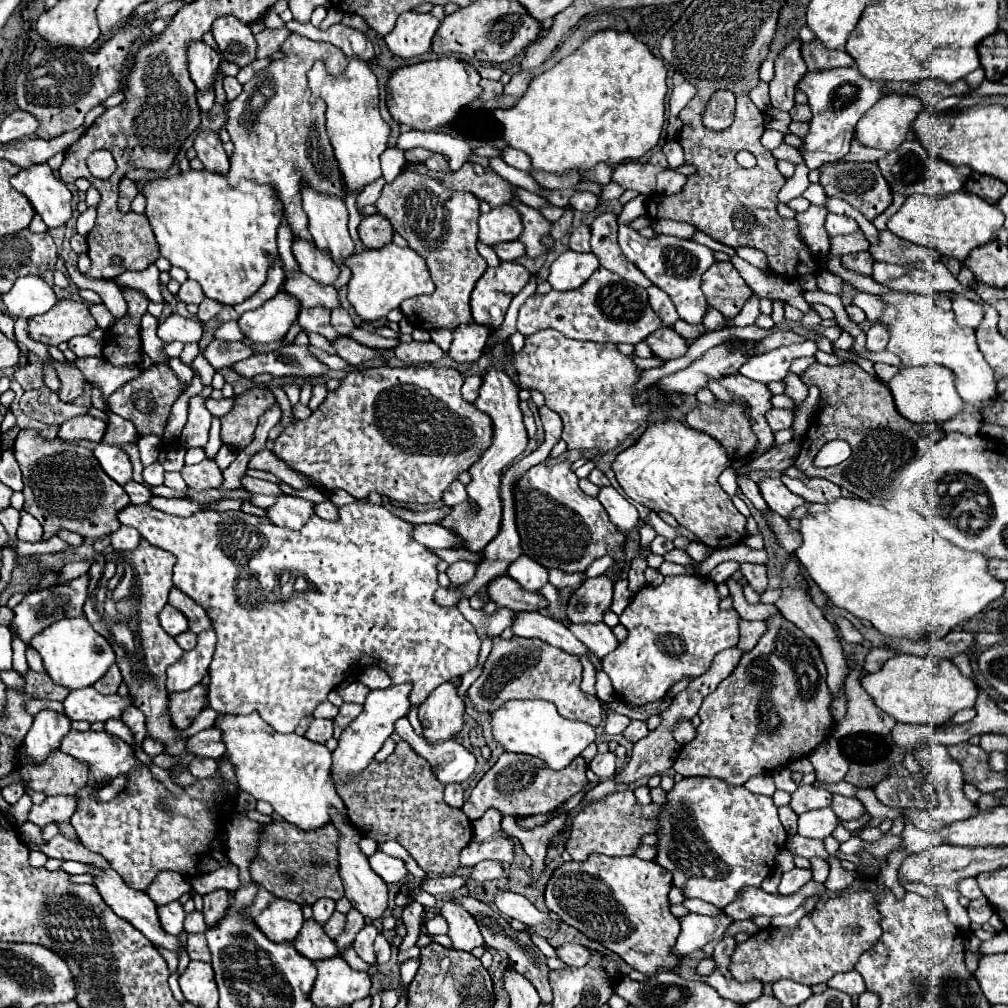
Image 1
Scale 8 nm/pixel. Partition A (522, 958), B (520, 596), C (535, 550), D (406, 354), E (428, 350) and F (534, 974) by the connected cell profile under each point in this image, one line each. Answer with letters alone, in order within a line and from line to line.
A F
B
C
D E

